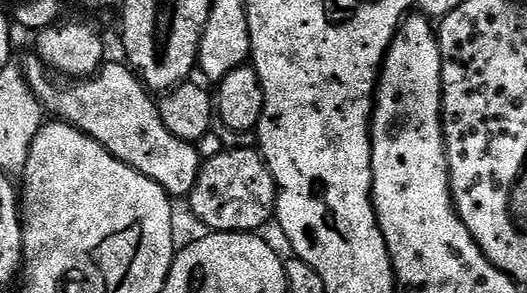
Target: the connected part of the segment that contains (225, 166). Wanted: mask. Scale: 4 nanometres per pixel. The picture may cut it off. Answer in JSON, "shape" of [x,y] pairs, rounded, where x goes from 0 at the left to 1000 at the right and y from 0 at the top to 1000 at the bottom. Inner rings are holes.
{"shape":[[[484,502],[427,512],[414,539],[398,539],[380,563],[376,621],[353,696],[389,765],[389,782],[406,792],[495,788],[507,751],[518,747],[524,717],[528,645],[509,577],[509,556]]]}

